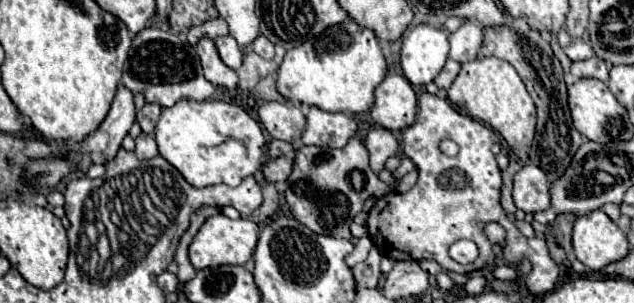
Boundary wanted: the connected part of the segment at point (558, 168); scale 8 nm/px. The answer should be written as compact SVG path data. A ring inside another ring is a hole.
M509 26L485 28L481 56L485 58L495 56L495 58L507 60L521 76L529 96L537 106L537 132L535 132L533 148L529 152L529 162L539 166L547 174L549 182L555 182L555 178L559 178L559 174L563 174L563 170L567 170L567 166L571 164L575 150L579 150L579 146L585 142L585 138L571 124L571 114L567 108L567 90L563 82L563 68L559 60L555 58L553 50L541 38L539 32L531 30L525 36L525 34L517 34Z

